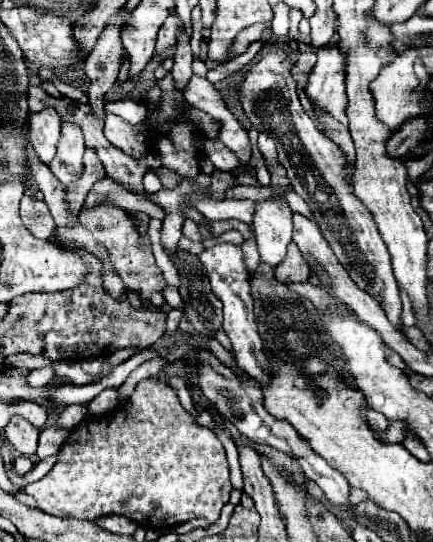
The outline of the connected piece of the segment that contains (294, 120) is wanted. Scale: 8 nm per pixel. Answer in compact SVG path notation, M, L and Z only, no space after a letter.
M277 44L271 46L271 50L245 72L239 86L239 102L251 124L275 140L279 160L287 168L293 190L315 212L315 220L341 266L349 270L349 276L359 288L365 288L365 292L375 296L377 302L385 306L387 318L401 328L401 298L391 270L391 254L377 230L377 224L373 222L371 212L353 192L353 166L349 166L347 154L343 154L335 142L321 134L315 122L305 114L295 92L297 84L291 74L293 66L295 62L289 48Z

